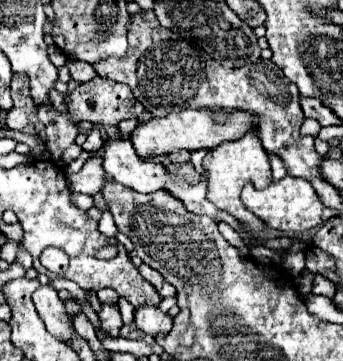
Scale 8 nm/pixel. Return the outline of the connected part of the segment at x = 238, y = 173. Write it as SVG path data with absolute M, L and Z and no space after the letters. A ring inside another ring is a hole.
M256 130L246 132L246 136L240 138L238 142L226 142L226 144L220 144L220 146L212 148L204 156L202 164L204 164L206 174L208 174L208 194L206 194L206 198L216 208L232 214L252 234L258 234L260 230L264 230L264 222L260 218L256 218L250 210L246 210L242 200L240 200L240 192L246 184L254 184L254 188L268 188L272 184L270 160L268 160L268 154L264 152L262 144L260 144L260 138L256 136Z

